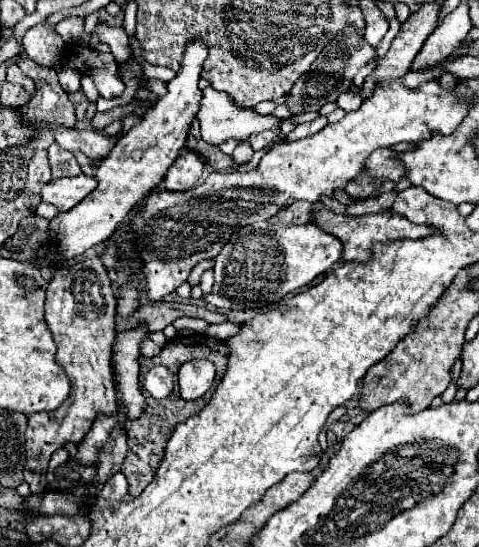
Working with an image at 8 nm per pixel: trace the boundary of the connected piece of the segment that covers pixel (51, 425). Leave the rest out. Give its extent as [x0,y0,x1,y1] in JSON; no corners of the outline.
[24,258,118,494]

